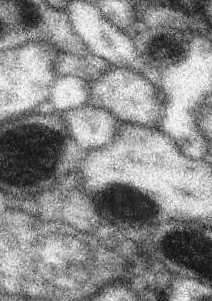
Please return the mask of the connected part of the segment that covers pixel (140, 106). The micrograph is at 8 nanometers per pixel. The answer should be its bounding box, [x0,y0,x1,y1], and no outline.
[88,64,164,128]

